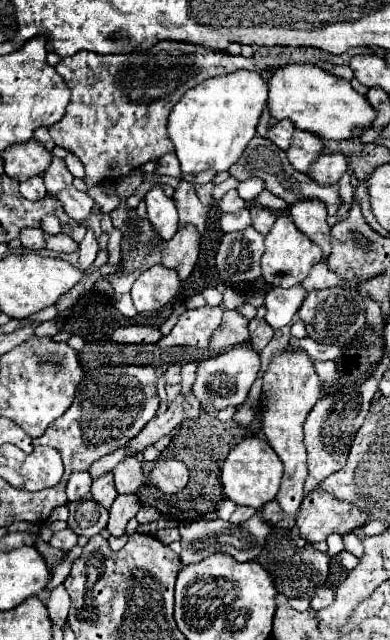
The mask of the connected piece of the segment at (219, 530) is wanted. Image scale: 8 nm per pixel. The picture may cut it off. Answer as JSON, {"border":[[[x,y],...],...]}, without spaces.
{"border":[[[253,515],[253,519],[249,519],[245,523],[237,523],[237,525],[223,521],[223,519],[197,519],[187,525],[183,523],[179,527],[179,531],[181,531],[181,545],[183,545],[183,551],[179,557],[181,557],[183,565],[189,565],[189,563],[197,563],[209,555],[215,555],[215,553],[227,553],[227,555],[235,557],[237,561],[253,561],[259,555],[271,527],[269,527],[269,523],[265,523],[261,519],[261,515]]]}

